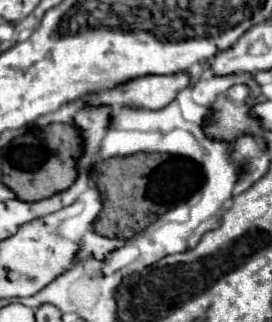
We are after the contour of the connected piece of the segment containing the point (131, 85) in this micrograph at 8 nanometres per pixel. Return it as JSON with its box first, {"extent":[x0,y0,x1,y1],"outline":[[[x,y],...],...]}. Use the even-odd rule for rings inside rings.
{"extent":[83,73,189,109],"outline":[[[189,73],[173,75],[145,75],[121,83],[113,89],[101,91],[93,97],[83,97],[87,105],[129,105],[129,107],[147,107],[161,109],[171,103],[179,91],[189,87]]]}

